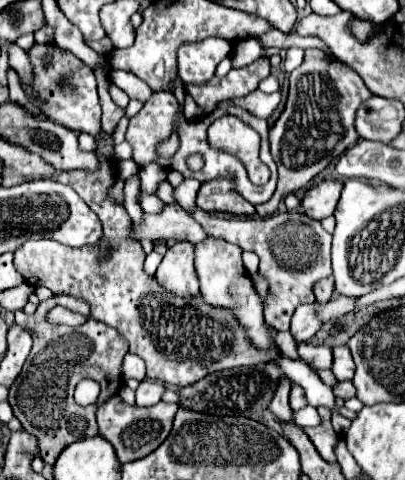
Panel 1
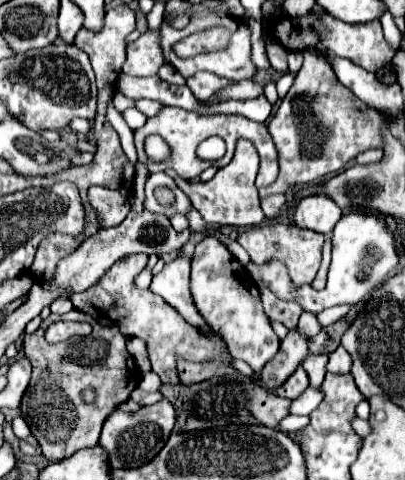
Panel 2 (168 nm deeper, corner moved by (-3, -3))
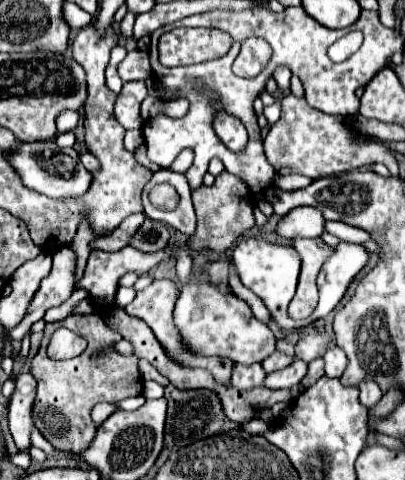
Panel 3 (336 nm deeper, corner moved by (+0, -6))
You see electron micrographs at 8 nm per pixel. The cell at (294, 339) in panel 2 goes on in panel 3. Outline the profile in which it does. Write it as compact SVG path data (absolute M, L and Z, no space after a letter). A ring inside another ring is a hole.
M276 350L274 354L270 354L264 362L262 362L262 368L266 374L270 372L276 372L276 370L282 370L286 366L290 366L294 362L294 356L288 356L288 354L282 354L280 350Z

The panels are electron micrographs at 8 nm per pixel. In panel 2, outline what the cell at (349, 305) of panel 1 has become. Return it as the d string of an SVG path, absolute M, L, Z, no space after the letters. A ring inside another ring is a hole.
M303 313L301 319L299 319L299 325L297 325L297 331L299 331L301 335L305 335L305 337L311 339L311 337L315 337L315 335L321 331L321 325L319 325L319 321L317 321L315 315Z

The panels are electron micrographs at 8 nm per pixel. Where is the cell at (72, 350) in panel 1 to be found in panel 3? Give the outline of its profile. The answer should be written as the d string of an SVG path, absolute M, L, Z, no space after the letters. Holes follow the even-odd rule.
M72 314L62 322L46 324L40 350L32 358L32 366L30 366L30 374L34 374L38 382L38 390L32 406L32 418L34 418L34 426L58 452L82 456L82 452L86 450L86 446L90 446L98 430L98 426L90 416L92 408L98 402L116 404L124 398L138 396L142 392L138 358L136 356L126 358L114 350L114 344L120 338L122 336L116 330L112 330L98 314ZM60 326L66 326L88 340L88 348L80 356L62 362L50 360L46 356L48 338Z

